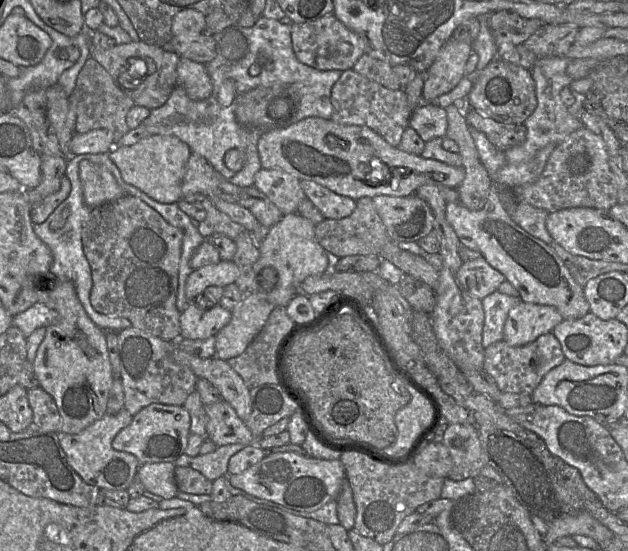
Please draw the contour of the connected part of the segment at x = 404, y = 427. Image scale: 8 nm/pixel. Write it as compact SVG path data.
M406 384L406 388L411 400L395 414L397 439L390 447L383 448L385 453L391 456L407 454L433 419L434 410L430 401L412 386Z

